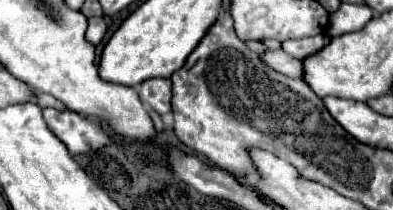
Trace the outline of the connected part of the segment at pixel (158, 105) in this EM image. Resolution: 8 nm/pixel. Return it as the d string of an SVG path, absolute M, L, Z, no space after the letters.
M153 77L141 83L139 89L141 101L149 107L153 107L159 115L165 115L171 111L171 81Z

